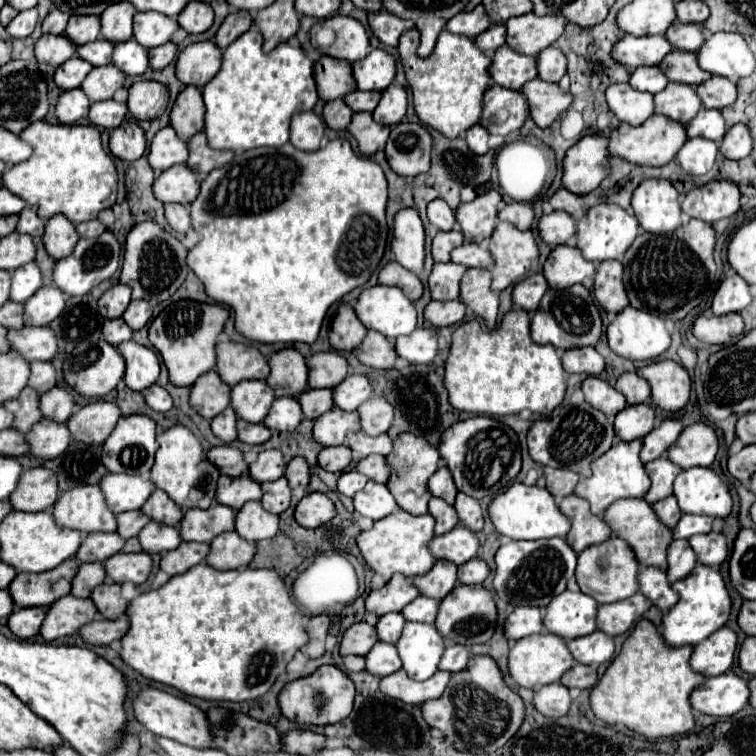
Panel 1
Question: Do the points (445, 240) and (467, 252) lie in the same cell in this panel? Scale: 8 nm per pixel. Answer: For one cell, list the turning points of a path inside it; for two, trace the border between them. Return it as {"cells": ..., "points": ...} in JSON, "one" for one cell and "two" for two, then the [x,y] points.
{"cells":"two","points":[[451,262],[451,252],[453,250],[456,250],[456,247],[460,247],[460,245],[462,245],[462,243],[465,241]]}

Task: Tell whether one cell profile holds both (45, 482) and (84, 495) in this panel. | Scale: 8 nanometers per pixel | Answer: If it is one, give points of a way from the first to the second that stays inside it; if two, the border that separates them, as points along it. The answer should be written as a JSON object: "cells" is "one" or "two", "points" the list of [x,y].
{"cells":"two","points":[[50,511],[51,508],[53,508],[54,503],[56,503],[56,501],[58,500],[59,494],[61,494],[61,492]]}

